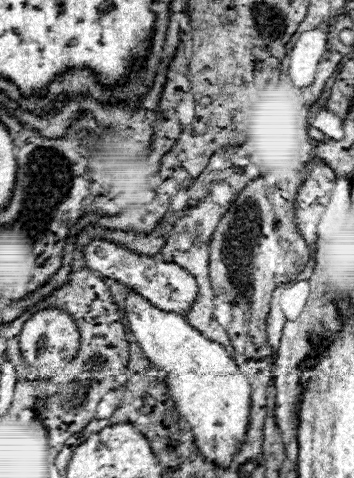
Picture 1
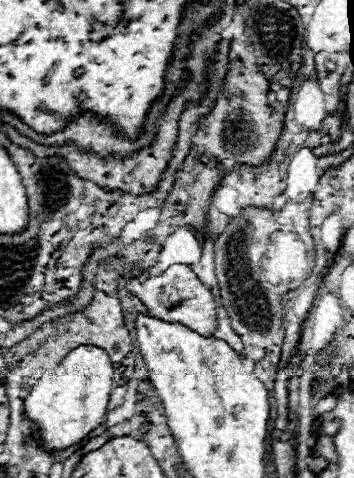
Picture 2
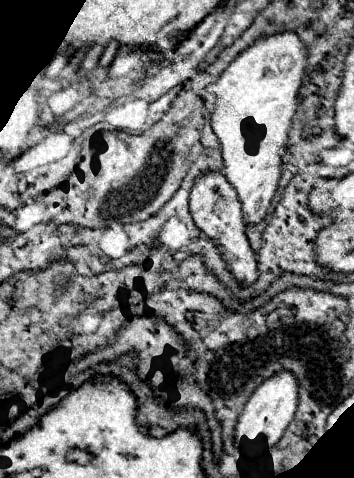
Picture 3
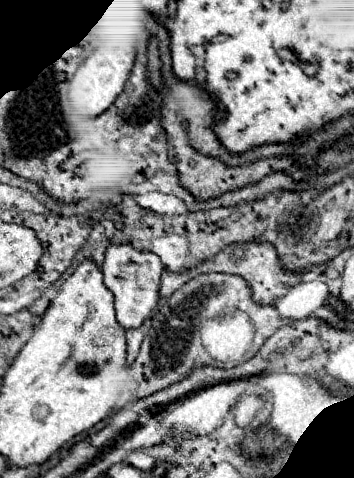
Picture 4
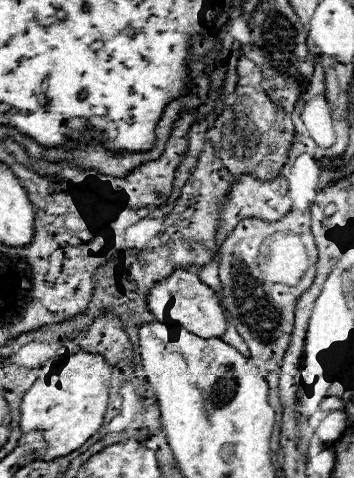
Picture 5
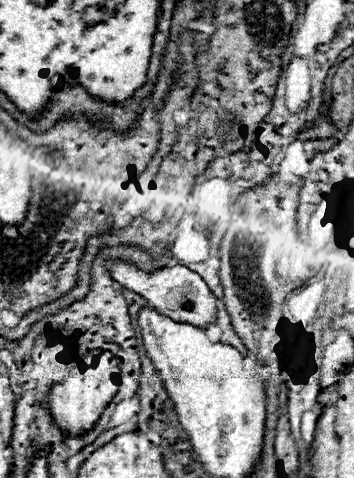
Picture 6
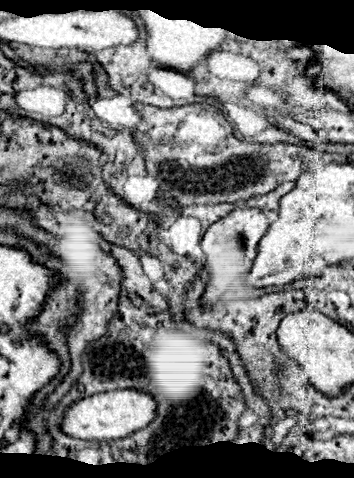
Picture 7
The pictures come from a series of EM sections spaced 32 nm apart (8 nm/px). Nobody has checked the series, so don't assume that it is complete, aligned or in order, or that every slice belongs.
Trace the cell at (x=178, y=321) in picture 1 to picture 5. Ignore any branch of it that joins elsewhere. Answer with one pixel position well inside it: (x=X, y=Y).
(x=216, y=411)

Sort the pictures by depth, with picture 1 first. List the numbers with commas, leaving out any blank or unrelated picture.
1, 3, 6, 7, 2, 4, 5

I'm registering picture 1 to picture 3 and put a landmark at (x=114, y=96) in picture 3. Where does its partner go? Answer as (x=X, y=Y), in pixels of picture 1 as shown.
(x=319, y=304)

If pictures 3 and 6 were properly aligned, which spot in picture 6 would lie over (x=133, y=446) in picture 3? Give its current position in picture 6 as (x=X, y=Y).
(x=65, y=52)

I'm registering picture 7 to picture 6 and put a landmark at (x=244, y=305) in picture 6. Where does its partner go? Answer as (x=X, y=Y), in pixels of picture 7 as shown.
(x=243, y=184)

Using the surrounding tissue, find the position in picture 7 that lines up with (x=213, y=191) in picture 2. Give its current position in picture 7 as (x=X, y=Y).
(x=131, y=200)

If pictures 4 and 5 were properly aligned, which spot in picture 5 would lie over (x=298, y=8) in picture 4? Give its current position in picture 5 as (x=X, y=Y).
(x=71, y=1)

